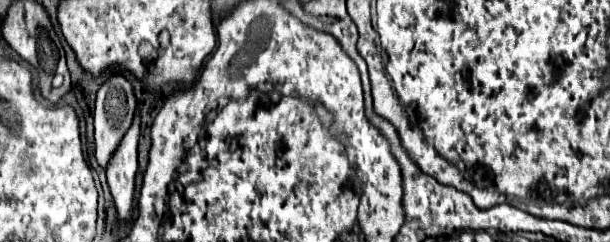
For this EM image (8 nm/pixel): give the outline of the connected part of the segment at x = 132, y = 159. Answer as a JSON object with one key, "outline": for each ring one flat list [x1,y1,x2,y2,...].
{"outline":[[136,109,134,121,128,133,122,137,116,151,110,155,106,175,108,185,118,209,118,217,124,221,132,213,134,177,138,171,138,137,140,137,140,111]]}

